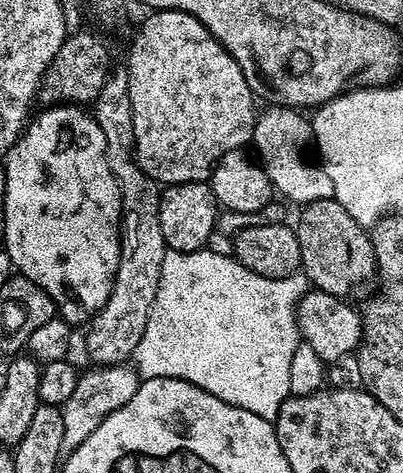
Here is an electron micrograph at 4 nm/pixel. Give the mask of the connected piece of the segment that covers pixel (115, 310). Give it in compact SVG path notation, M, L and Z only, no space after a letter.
M112 67L108 71L105 84L101 86L101 94L97 94L97 98L93 102L93 115L97 126L101 126L101 134L105 134L109 170L119 187L119 207L122 209L117 274L109 298L102 301L98 305L97 311L90 317L90 320L92 319L91 329L87 332L87 356L92 360L90 363L95 366L106 366L108 364L122 364L134 357L137 342L141 342L141 334L145 334L145 322L149 322L149 310L157 298L157 286L161 282L161 266L169 249L161 234L159 222L160 185L156 184L153 178L149 178L149 174L145 174L145 170L141 170L134 150L133 106L129 102L129 78L126 67Z

